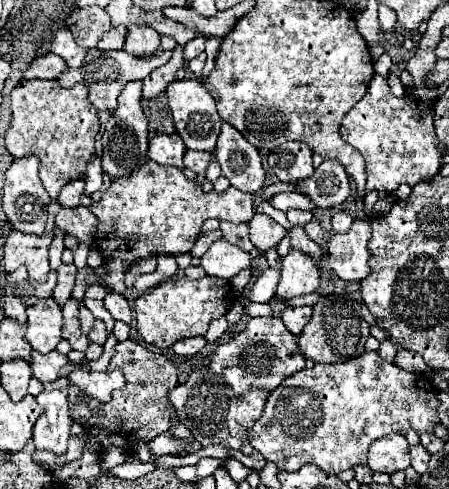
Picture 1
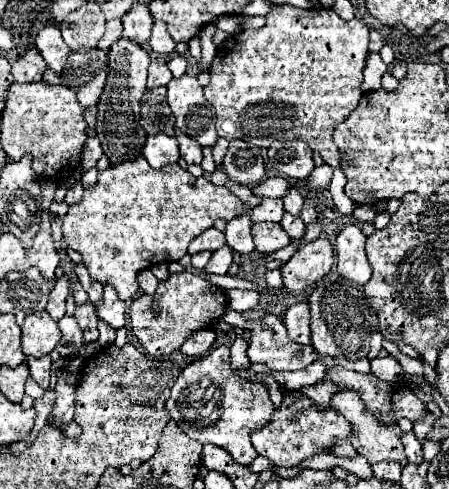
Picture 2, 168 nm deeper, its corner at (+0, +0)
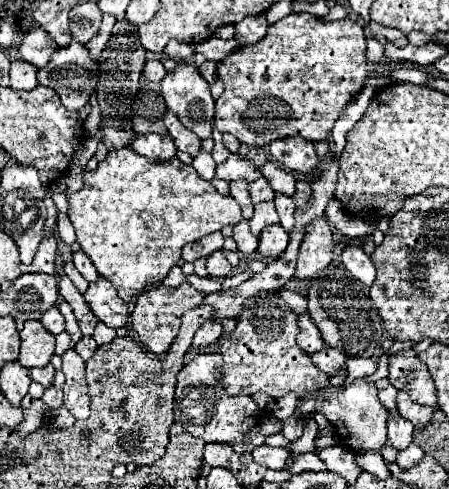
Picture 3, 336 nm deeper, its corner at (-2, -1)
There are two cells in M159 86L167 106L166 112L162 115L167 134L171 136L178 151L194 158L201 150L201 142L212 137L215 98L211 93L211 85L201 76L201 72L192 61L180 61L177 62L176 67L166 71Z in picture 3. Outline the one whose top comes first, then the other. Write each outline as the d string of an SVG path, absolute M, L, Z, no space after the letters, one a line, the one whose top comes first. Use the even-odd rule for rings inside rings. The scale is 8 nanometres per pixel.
M192 61L177 62L176 67L166 71L159 86L167 109L170 109L171 112L178 115L185 128L197 134L201 140L212 137L212 125L214 125L215 116L215 98L213 98L211 93L211 85L201 76L201 72L193 65Z
M167 109L166 112L163 113L162 119L164 119L167 134L171 136L171 140L174 141L174 145L178 151L185 152L192 158L199 154L203 140L188 128L185 128L178 115L171 112L170 109Z

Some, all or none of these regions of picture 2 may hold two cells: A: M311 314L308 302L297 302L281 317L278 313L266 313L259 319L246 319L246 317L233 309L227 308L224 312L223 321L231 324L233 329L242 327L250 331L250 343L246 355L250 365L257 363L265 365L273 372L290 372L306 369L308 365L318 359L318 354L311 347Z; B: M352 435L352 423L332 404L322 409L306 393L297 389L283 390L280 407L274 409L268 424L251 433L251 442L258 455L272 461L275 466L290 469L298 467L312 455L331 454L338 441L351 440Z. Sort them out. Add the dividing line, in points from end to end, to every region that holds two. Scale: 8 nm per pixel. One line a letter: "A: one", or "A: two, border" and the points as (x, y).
A: two, border (282, 317), (287, 336), (298, 343), (310, 345)
B: one

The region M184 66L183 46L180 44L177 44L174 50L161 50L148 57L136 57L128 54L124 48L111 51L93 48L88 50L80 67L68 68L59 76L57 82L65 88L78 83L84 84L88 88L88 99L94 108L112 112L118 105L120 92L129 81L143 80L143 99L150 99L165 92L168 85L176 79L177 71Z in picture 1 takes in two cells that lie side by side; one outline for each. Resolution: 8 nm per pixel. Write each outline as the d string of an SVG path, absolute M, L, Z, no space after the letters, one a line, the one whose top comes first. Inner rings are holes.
M177 44L173 50L172 58L164 65L157 67L143 79L143 99L150 99L163 93L176 79L176 73L185 66L183 46Z
M93 48L88 50L80 67L68 68L59 76L57 82L65 88L73 87L78 83L84 84L88 88L88 99L94 108L112 112L118 105L118 97L126 83L143 80L154 69L168 62L172 58L172 54L173 50L161 50L148 57L136 57L136 55L128 54L124 48L111 51L100 51L100 49Z

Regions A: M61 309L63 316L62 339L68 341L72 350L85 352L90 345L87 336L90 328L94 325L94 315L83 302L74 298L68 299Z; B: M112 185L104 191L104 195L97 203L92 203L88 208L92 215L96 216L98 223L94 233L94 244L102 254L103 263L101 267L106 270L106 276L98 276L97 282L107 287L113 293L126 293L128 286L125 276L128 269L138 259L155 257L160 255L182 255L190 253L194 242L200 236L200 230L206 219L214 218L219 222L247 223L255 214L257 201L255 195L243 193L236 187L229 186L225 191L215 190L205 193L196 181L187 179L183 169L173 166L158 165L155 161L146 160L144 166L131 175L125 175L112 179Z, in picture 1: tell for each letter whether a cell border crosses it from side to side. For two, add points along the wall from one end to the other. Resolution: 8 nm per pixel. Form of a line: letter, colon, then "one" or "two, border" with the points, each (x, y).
A: two, border (79, 302), (78, 317), (80, 327), (86, 336)
B: one

